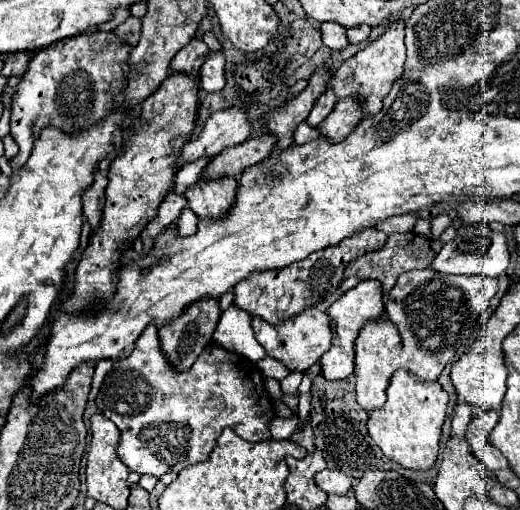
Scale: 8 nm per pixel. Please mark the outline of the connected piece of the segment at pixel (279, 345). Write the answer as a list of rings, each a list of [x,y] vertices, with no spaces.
[[[316,306],[286,320],[284,324],[276,324],[276,326],[266,324],[264,320],[252,318],[252,328],[254,328],[256,340],[260,344],[268,344],[268,354],[282,354],[282,356],[278,356],[278,360],[292,362],[294,372],[306,372],[314,362],[318,362],[322,358],[322,354],[330,348],[330,340],[332,340],[330,320],[328,320],[326,312],[318,310]]]

